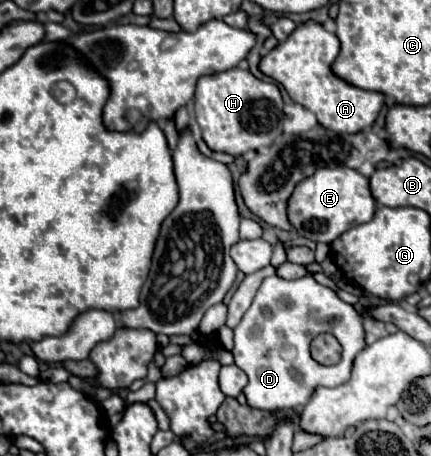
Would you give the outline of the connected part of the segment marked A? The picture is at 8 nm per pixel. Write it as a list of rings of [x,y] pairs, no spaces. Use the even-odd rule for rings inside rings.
[[[305,21],[297,25],[297,29],[287,37],[287,41],[279,43],[259,61],[261,73],[275,79],[285,87],[289,97],[315,113],[317,121],[325,125],[325,129],[333,129],[337,133],[357,133],[365,127],[371,127],[377,119],[385,97],[375,91],[365,91],[345,83],[335,77],[331,71],[331,63],[339,55],[339,39],[335,33],[329,33],[317,21]]]

